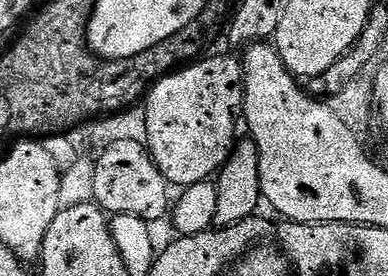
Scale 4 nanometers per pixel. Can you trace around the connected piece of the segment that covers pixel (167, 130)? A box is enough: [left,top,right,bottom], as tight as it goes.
[143,57,243,187]

